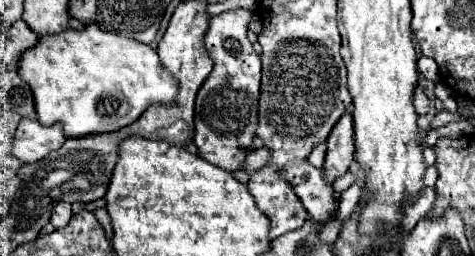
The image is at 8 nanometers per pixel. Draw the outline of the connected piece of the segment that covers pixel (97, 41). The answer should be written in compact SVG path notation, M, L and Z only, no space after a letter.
M85 26L83 30L71 28L63 32L63 36L43 36L43 40L39 40L39 44L31 48L27 56L23 56L23 64L19 64L17 72L23 76L23 80L27 80L33 90L37 120L43 126L61 122L67 138L85 138L121 130L133 124L149 106L167 106L175 102L179 92L177 78L161 64L157 52L149 44L103 32L97 26Z

